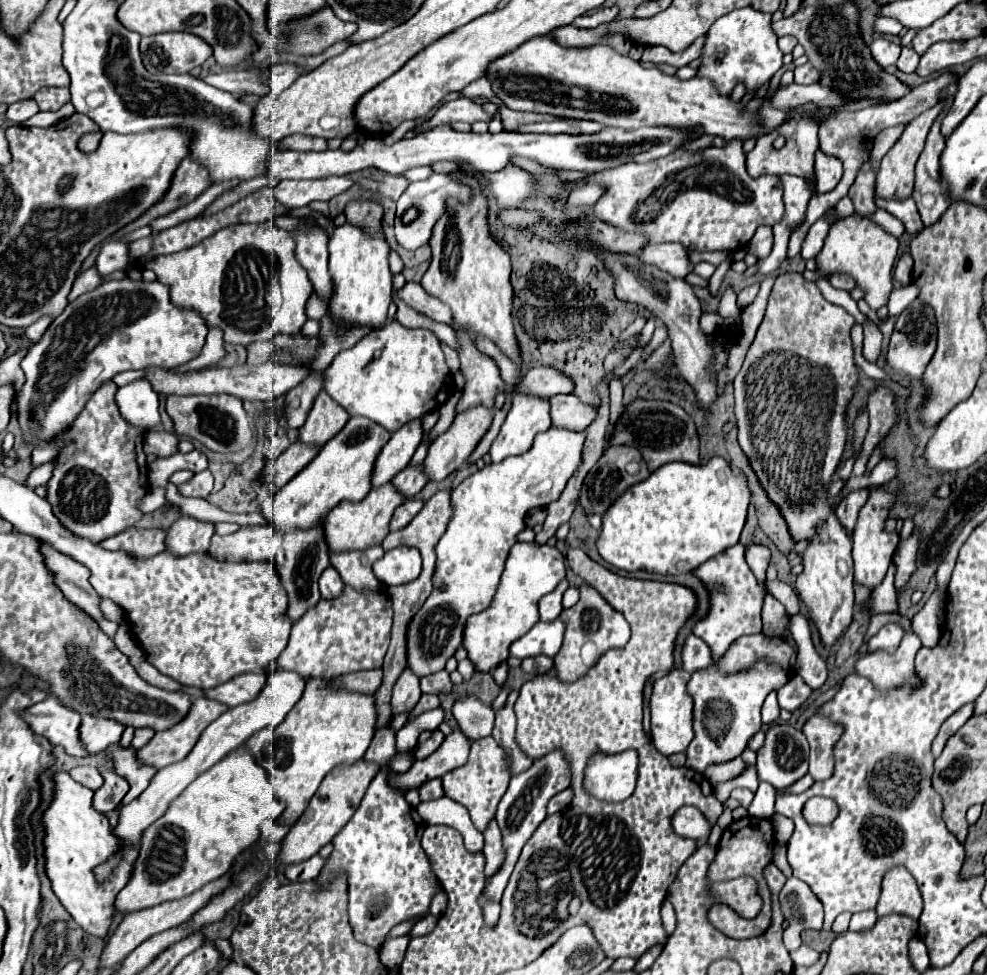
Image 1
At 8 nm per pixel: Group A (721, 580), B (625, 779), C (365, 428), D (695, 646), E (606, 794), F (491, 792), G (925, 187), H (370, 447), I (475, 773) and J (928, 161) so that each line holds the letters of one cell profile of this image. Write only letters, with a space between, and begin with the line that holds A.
A
B E
C H
D
F I
G J

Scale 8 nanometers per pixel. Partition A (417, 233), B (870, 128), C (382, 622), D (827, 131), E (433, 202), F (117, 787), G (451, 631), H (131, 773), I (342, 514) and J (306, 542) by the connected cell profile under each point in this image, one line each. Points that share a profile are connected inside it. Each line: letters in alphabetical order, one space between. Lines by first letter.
A E
B D
C
F
G
H
I
J

